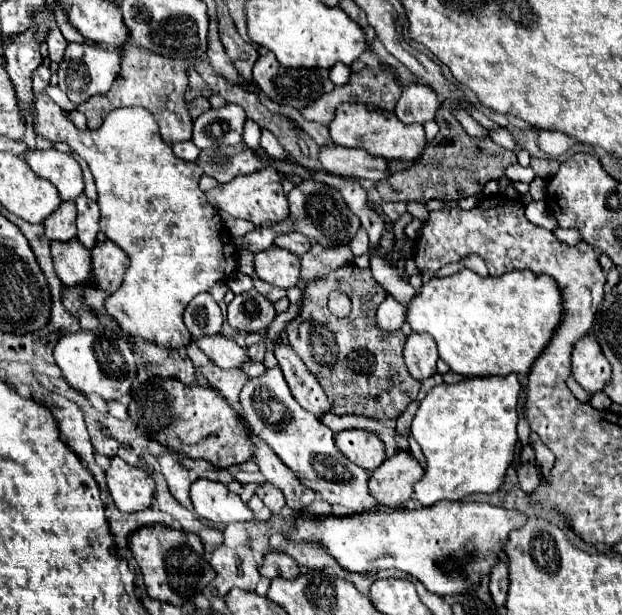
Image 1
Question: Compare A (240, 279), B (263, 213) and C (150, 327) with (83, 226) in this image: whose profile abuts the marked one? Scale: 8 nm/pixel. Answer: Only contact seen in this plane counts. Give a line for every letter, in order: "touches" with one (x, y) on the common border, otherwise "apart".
A: apart
B: apart
C: touches (100, 214)

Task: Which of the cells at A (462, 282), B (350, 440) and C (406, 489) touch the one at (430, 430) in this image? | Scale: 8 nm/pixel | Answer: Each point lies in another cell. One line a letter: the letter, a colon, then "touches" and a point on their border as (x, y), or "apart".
A: touches (496, 375)
B: apart
C: touches (417, 481)

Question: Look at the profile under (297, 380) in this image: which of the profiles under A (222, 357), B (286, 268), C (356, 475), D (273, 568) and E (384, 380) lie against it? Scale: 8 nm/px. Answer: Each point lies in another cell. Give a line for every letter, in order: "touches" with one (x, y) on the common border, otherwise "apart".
A: apart
B: apart
C: touches (294, 397)
D: apart
E: touches (311, 372)

